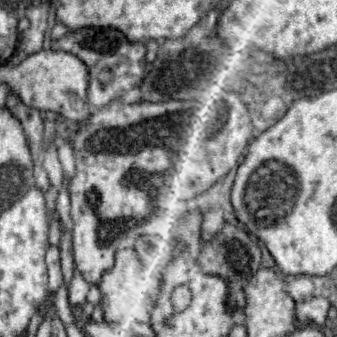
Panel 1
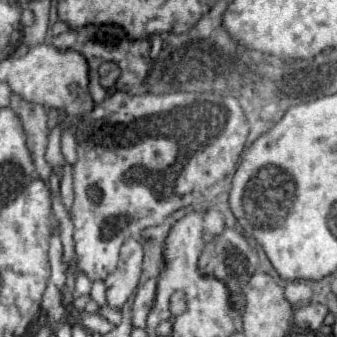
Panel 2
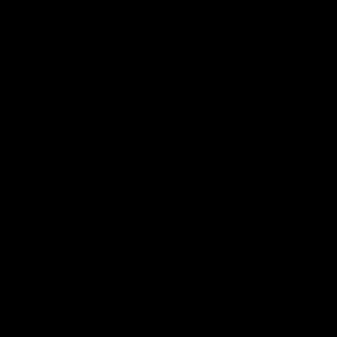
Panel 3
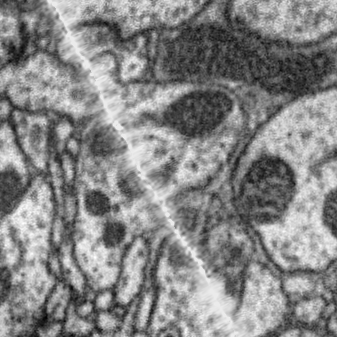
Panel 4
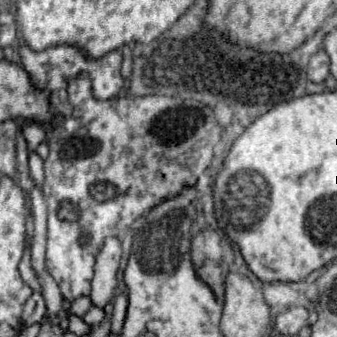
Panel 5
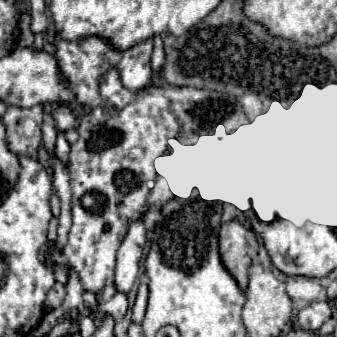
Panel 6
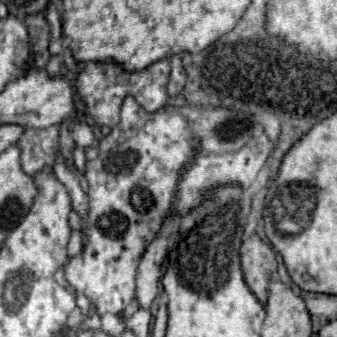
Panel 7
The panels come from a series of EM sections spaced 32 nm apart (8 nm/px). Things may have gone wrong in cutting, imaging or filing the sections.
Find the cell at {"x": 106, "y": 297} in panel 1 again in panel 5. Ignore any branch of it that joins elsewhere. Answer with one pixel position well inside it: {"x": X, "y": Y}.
{"x": 104, "y": 285}

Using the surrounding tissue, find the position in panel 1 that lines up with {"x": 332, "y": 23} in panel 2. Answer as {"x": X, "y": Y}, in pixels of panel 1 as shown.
{"x": 335, "y": 18}

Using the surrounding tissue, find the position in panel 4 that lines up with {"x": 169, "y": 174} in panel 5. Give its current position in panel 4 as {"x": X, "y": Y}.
{"x": 193, "y": 160}

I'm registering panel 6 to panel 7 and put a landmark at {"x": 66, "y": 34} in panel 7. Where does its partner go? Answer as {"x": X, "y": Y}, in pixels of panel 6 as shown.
{"x": 49, "y": 13}

